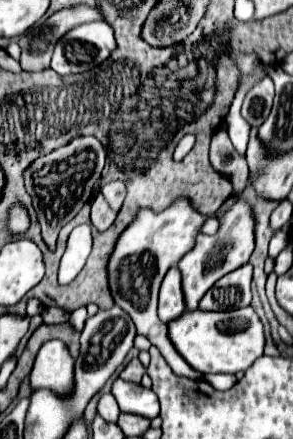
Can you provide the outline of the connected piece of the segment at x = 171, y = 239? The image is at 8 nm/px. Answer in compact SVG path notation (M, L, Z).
M189 197L175 199L173 205L161 213L141 209L137 213L137 219L119 237L115 251L111 255L111 261L109 261L109 285L111 285L111 293L117 305L131 315L137 327L137 333L145 335L155 347L159 347L169 367L177 375L189 377L189 379L201 379L203 375L199 371L193 371L193 367L189 367L189 363L185 363L185 359L181 359L179 351L173 347L169 339L167 323L163 323L157 317L157 295L159 295L161 279L165 277L169 267L179 263L179 259L189 249L193 249L193 243L197 235L201 233L201 227L207 219L209 215L197 213Z

